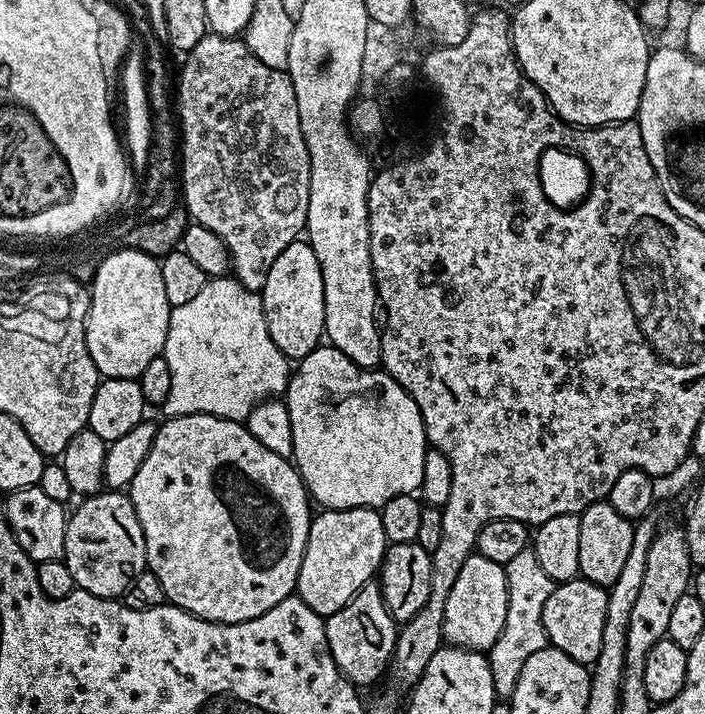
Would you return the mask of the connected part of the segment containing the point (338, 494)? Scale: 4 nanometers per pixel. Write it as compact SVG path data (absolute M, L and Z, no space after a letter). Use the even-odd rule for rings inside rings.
M319 346L312 353L306 354L298 360L294 371L291 373L286 393L286 403L290 410L290 426L294 434L294 446L292 447L291 459L294 461L296 471L304 480L304 487L308 489L308 495L313 501L320 503L319 507L324 510L334 508L374 508L379 509L380 505L386 503L395 496L407 496L415 493L422 482L422 470L424 469L424 453L430 445L428 437L424 434L424 423L422 414L410 398L410 394L396 379L389 376L383 370L377 372L363 372L356 360L351 360L346 354L342 354L331 346Z

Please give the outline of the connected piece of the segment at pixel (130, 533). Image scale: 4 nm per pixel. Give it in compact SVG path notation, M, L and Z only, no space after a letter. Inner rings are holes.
M101 490L94 496L81 499L80 505L68 518L66 526L66 542L64 543L64 565L74 574L77 589L101 596L103 600L123 597L138 574L146 571L146 538L142 534L142 526L138 522L138 514L132 505L131 495L120 490Z

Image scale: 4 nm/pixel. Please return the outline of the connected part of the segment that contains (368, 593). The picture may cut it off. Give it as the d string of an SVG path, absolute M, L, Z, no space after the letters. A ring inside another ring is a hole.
M379 583L364 584L362 590L342 606L342 610L326 617L324 629L334 662L353 684L372 684L384 671L384 675L389 671L392 651L396 648L398 624L386 610Z

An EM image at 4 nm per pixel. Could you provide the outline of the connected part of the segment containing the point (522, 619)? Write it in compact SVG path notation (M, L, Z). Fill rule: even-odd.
M531 550L515 556L505 567L504 573L508 583L506 626L502 626L498 642L494 642L494 646L488 649L486 655L497 697L511 698L514 686L518 686L518 674L522 674L522 666L526 666L526 658L549 647L548 635L542 622L542 606L546 606L546 598L550 598L554 581L550 574L542 570L542 565Z

